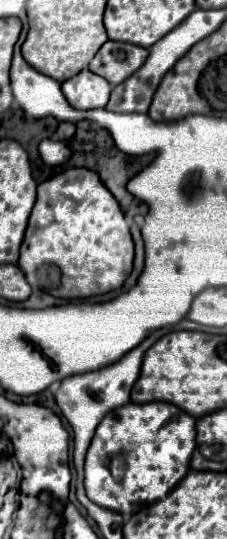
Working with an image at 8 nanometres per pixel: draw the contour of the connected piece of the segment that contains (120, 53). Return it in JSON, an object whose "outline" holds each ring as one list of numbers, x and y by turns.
{"outline":[[107,40,89,64,89,70,103,76,111,86,127,80,147,58,149,50,127,42]]}

